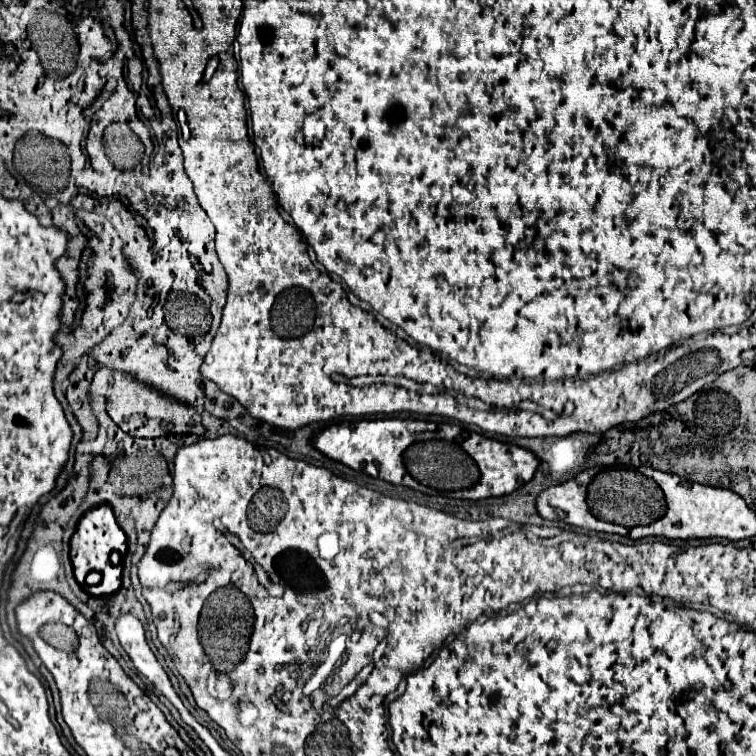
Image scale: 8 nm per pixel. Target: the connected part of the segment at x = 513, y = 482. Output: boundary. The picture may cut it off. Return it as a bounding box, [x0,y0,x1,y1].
[449,433,537,501]

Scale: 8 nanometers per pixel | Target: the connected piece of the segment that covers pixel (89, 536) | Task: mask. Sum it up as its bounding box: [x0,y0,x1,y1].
[71,505,127,573]

